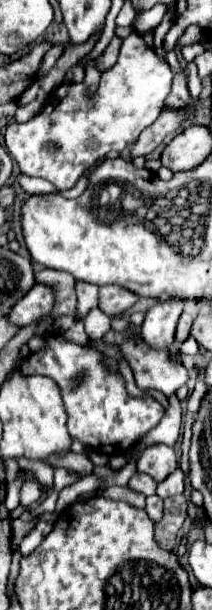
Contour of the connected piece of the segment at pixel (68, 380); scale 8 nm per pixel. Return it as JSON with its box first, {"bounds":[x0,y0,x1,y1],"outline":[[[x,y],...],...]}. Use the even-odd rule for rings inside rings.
{"bounds":[20,333,164,455],"outline":[[[62,333],[44,337],[44,347],[20,363],[20,373],[26,377],[46,375],[56,381],[68,415],[70,435],[98,453],[110,455],[126,443],[138,443],[164,417],[164,407],[156,399],[128,395],[122,375],[110,371],[96,349],[72,343]]]}

